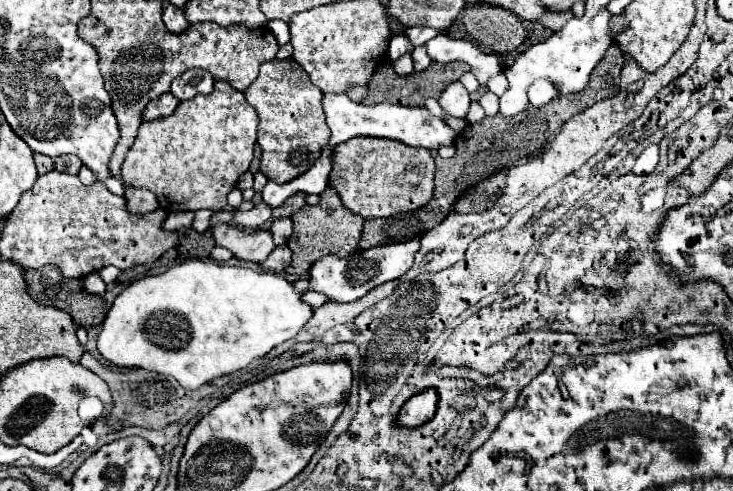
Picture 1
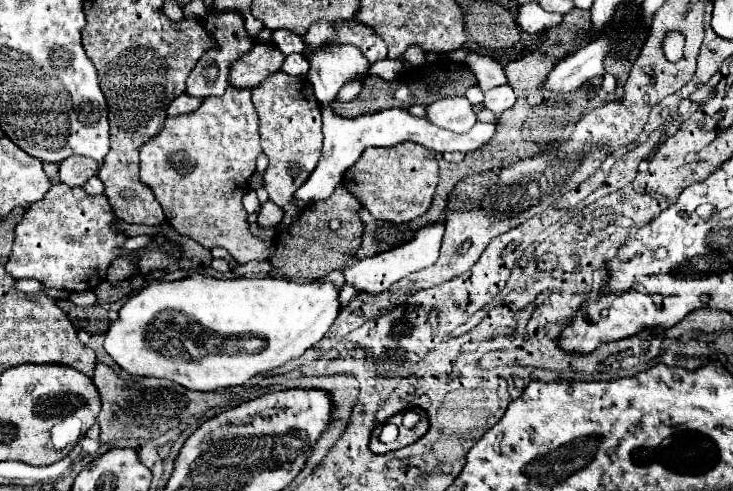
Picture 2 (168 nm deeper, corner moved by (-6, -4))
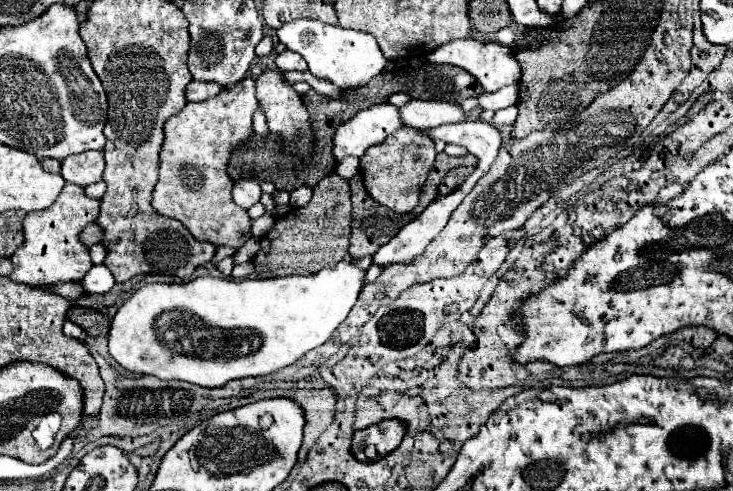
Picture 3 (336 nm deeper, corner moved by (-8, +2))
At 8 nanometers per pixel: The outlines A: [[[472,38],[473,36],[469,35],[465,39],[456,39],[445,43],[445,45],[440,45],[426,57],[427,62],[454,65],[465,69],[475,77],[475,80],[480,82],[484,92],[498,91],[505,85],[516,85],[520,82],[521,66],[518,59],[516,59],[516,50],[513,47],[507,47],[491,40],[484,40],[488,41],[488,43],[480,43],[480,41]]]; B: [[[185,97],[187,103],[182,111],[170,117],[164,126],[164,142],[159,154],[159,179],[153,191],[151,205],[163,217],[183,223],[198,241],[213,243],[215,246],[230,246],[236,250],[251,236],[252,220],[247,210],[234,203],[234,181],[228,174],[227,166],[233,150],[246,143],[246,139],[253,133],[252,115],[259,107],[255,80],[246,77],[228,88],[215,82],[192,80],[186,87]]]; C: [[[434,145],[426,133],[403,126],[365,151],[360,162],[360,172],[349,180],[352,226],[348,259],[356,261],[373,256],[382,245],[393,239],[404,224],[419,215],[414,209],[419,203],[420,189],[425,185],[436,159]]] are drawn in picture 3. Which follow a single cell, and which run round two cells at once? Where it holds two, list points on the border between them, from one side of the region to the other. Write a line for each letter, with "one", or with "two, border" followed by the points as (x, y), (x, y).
A: one
B: two, border (225, 88), (210, 98), (187, 102)
C: two, border (360, 172), (365, 190), (380, 204), (398, 213), (413, 210)

